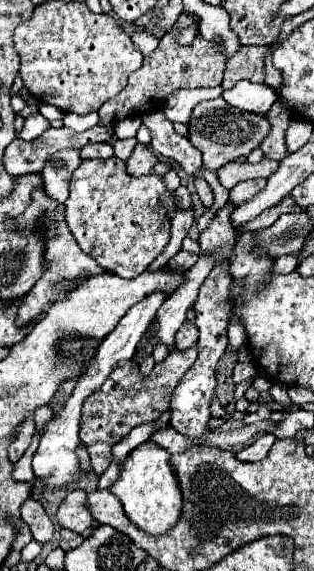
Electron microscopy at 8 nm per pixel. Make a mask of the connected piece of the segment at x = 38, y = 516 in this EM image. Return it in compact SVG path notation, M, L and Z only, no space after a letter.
M30 496L30 498L20 506L20 512L22 512L22 520L28 524L34 540L46 544L46 542L52 538L52 534L54 534L54 524L52 524L52 520L46 516L42 504Z

